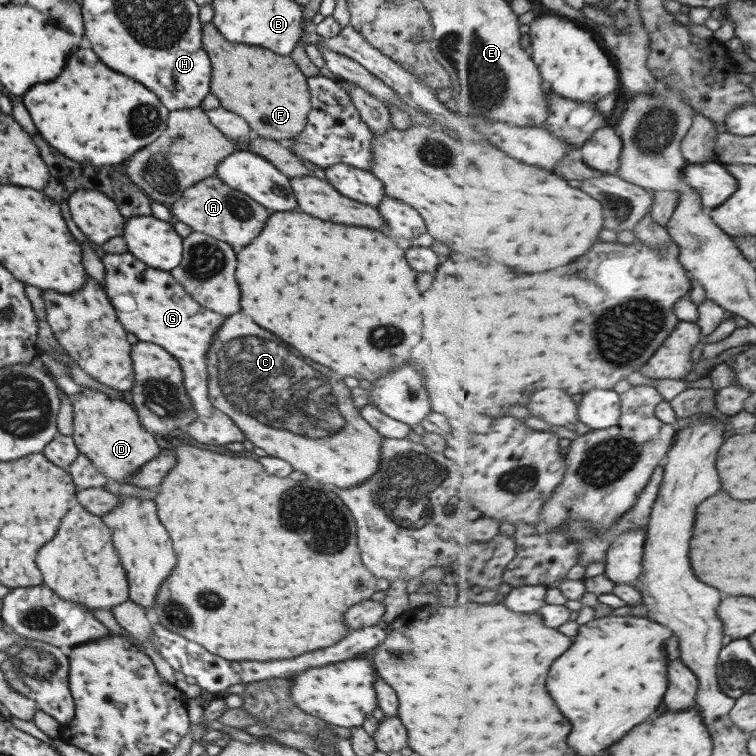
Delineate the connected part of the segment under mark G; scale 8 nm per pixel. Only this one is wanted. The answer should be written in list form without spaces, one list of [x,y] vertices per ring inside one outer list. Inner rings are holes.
[[[130,251],[122,254],[106,253],[102,262],[106,268],[104,286],[107,298],[126,333],[134,334],[138,341],[159,344],[182,368],[185,387],[197,414],[196,420],[187,427],[186,432],[202,444],[244,442],[244,433],[236,423],[227,414],[214,408],[209,399],[207,350],[216,340],[216,332],[226,317],[203,308],[168,271],[150,268]]]

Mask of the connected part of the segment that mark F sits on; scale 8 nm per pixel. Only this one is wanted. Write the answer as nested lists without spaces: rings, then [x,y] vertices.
[[[206,23],[201,34],[203,47],[211,60],[211,89],[210,92],[218,98],[221,106],[236,112],[238,116],[244,116],[248,120],[250,128],[265,139],[280,141],[291,139],[299,135],[306,126],[308,113],[311,109],[311,95],[307,85],[307,77],[298,70],[298,66],[292,62],[290,56],[278,56],[274,52],[268,52],[269,48],[252,47],[248,48],[245,44],[228,44],[224,36],[215,27],[215,24]]]

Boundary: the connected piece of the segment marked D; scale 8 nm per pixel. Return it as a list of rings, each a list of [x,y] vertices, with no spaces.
[[[84,387],[82,392],[70,396],[73,406],[73,442],[80,453],[85,454],[108,479],[127,483],[132,473],[139,471],[160,448],[154,435],[140,424],[135,407],[122,399],[110,398],[104,392]]]

